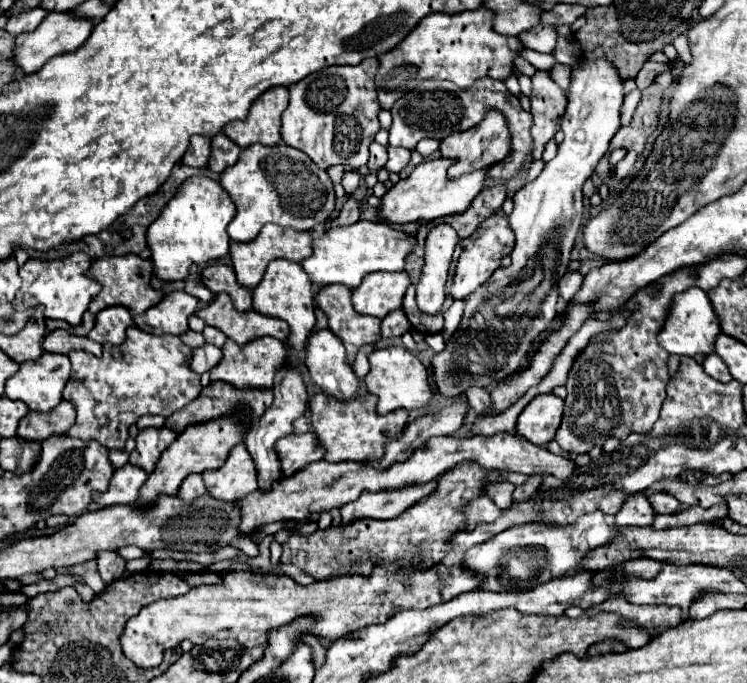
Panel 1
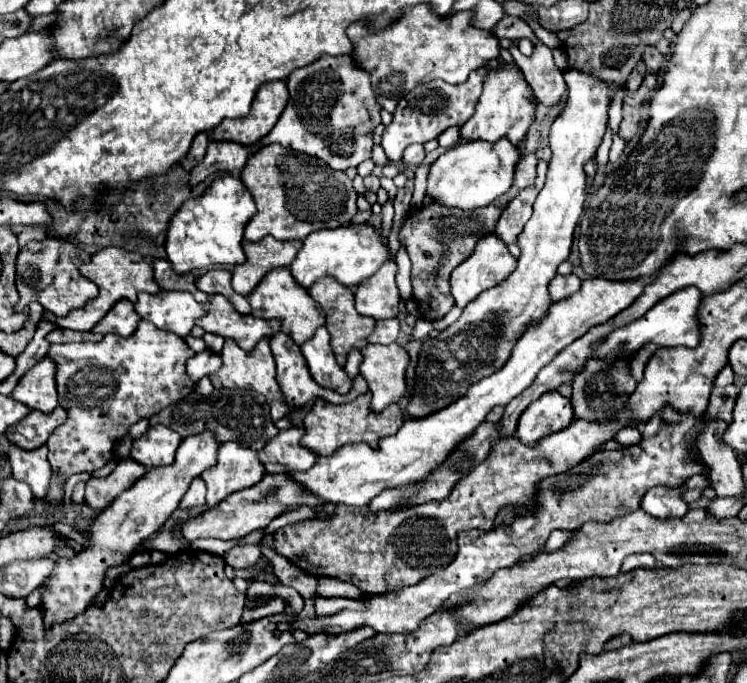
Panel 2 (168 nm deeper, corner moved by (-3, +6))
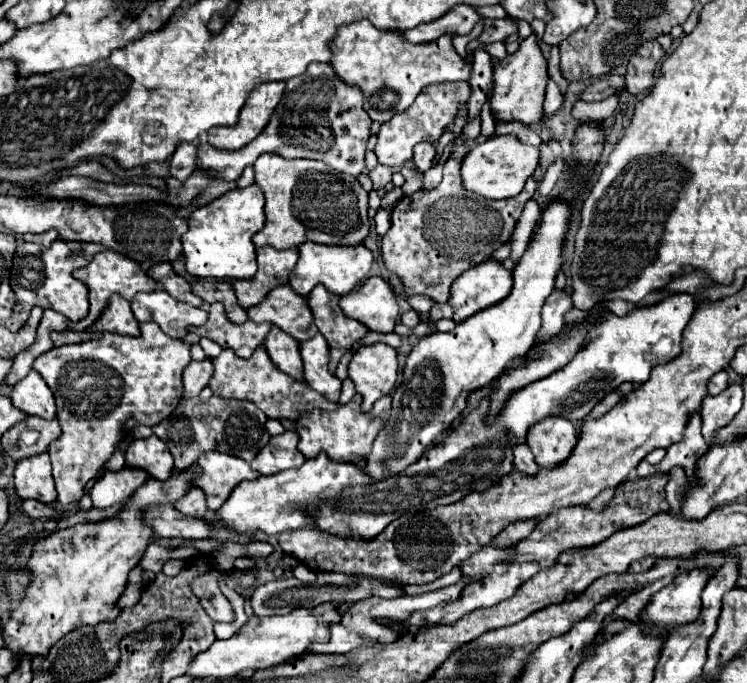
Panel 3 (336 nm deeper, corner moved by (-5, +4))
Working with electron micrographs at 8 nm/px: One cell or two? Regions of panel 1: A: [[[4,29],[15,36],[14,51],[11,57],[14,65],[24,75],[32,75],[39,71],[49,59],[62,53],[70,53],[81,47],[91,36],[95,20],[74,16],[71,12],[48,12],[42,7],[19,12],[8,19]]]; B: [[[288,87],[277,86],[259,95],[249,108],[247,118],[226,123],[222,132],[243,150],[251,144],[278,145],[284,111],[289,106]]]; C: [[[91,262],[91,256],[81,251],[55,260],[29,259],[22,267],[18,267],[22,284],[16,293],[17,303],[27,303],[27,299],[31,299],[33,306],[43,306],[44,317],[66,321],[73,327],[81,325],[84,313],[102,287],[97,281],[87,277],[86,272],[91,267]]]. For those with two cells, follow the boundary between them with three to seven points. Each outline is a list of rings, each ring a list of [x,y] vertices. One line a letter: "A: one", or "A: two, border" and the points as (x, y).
A: two, border (48, 12), (35, 28), (15, 36)
B: one
C: one

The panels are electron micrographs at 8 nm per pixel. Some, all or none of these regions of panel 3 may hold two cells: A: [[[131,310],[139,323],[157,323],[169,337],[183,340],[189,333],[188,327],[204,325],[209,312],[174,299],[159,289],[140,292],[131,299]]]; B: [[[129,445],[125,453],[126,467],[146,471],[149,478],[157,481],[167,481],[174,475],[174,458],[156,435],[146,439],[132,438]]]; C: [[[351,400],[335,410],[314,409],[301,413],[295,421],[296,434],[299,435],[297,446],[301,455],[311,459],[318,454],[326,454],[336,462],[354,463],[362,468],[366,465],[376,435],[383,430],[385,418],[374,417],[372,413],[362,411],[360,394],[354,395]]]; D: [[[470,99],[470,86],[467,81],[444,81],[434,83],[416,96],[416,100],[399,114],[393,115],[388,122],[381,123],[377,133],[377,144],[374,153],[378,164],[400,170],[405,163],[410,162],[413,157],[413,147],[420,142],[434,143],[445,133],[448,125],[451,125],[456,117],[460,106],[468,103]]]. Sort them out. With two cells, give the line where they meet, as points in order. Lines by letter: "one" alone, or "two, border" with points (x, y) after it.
A: one
B: one
C: one
D: one

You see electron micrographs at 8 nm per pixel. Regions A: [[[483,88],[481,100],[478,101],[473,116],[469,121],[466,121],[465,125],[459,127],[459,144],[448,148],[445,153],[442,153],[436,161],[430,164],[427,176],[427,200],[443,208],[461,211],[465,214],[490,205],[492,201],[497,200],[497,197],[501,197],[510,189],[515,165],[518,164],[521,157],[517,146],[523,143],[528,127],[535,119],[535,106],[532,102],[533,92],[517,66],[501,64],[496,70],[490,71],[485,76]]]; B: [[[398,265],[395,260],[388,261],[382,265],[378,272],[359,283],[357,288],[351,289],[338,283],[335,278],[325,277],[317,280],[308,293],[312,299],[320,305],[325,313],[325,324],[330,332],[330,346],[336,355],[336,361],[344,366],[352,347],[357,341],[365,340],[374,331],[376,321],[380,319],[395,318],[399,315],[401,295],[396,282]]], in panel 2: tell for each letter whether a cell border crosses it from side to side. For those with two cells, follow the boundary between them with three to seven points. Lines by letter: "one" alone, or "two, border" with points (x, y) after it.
A: two, border (459, 143), (470, 140), (493, 142), (504, 136), (516, 146)
B: two, border (354, 289), (355, 309), (360, 314), (371, 316), (376, 320)

